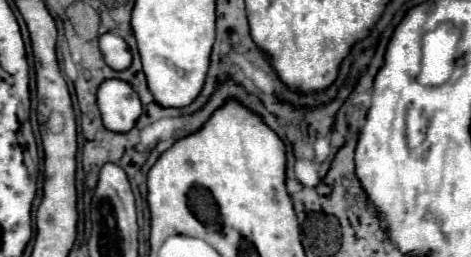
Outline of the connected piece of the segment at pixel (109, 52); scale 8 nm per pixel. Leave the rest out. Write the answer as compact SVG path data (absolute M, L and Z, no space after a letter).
M104 33L100 37L100 51L104 55L104 61L112 69L122 71L122 69L130 67L130 61L132 61L130 49L128 49L126 41L122 37L118 37L116 33Z

